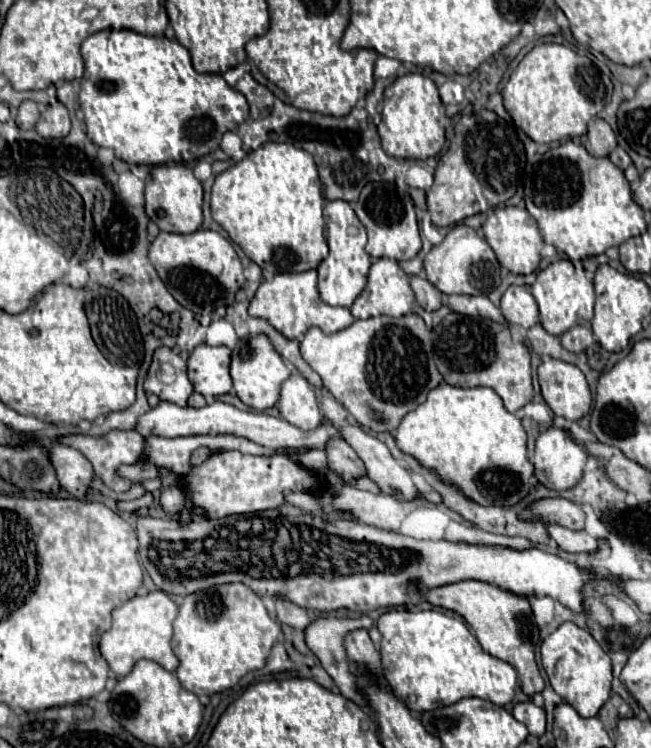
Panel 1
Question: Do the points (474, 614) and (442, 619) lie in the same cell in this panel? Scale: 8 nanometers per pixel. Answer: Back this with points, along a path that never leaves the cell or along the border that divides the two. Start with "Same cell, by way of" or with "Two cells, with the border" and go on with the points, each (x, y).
Two cells, with the border (430, 607), (440, 607), (459, 614), (469, 624), (471, 631), (476, 635), (483, 649), (488, 654), (494, 656), (494, 658), (504, 660)

